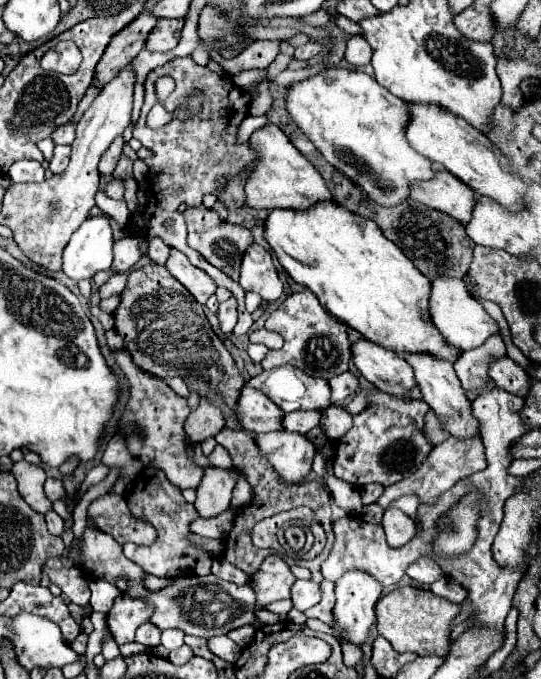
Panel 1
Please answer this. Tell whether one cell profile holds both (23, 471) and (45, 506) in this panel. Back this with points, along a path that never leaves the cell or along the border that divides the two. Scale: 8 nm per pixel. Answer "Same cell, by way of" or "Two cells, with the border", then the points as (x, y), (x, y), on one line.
Same cell, by way of (32, 489)

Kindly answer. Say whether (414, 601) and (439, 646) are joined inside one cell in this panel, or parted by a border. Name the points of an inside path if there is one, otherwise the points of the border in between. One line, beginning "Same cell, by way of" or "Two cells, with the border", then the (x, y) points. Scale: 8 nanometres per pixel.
Same cell, by way of (437, 618)

